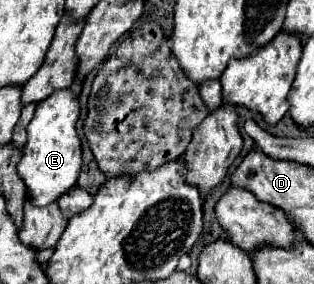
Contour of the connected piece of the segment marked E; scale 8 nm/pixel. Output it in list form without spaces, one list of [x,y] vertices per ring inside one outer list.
[[[59,90],[37,104],[35,116],[27,126],[27,144],[17,170],[27,186],[27,196],[35,206],[47,206],[77,184],[81,170],[81,138],[77,134],[79,100],[71,90]]]

